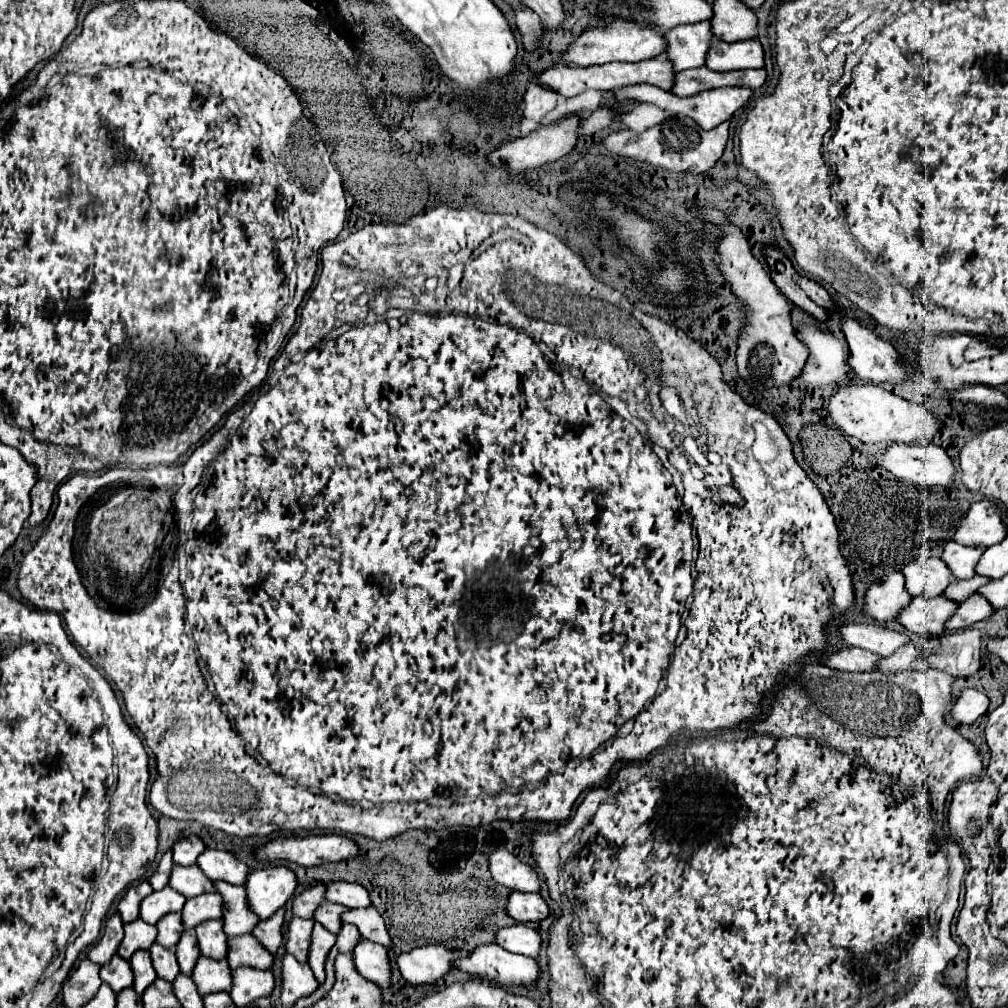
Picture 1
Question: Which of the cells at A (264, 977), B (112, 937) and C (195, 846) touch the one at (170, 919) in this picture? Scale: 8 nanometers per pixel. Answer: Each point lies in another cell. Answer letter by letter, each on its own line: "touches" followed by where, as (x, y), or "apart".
A: apart
B: apart
C: apart

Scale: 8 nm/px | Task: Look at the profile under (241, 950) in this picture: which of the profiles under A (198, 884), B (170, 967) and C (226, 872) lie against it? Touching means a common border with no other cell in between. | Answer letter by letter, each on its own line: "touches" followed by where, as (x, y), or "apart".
A: apart
B: apart
C: apart

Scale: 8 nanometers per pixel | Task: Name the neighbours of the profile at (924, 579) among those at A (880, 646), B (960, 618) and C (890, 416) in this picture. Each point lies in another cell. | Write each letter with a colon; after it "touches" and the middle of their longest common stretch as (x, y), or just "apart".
A: apart
B: apart
C: apart

